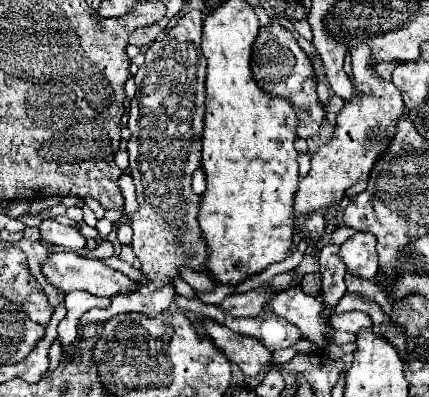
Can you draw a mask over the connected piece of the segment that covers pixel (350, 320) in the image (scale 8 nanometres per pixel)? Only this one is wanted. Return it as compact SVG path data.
M345 312L345 314L331 314L331 326L335 330L345 332L361 332L363 328L371 328L371 316L365 312Z

